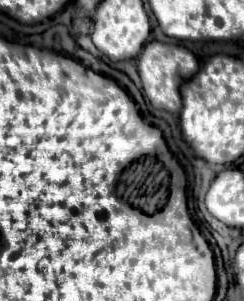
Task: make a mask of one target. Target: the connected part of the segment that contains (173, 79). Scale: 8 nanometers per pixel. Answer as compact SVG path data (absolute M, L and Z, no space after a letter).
M152 40L144 46L142 54L138 56L138 74L142 80L142 88L146 98L154 108L166 110L166 112L180 112L182 110L182 98L180 98L180 86L190 80L198 72L198 60L196 56L178 44L164 44L158 40Z

